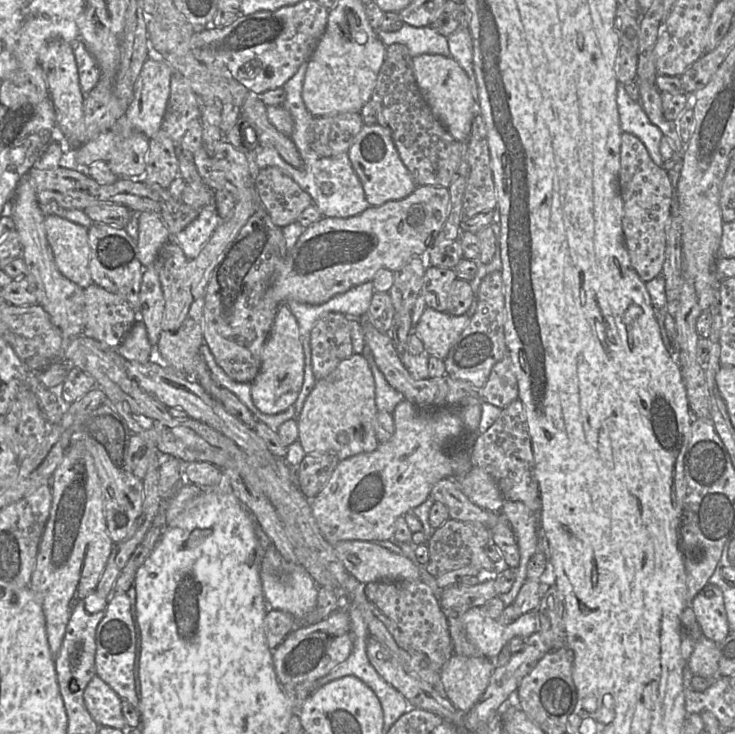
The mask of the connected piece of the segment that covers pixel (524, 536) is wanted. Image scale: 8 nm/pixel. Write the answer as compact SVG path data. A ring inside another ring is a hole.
M504 499L501 513L512 528L520 553L520 563L516 568L515 582L509 592L500 595L505 605L511 605L526 581L529 559L538 547L539 514L531 511L523 502L506 499Z

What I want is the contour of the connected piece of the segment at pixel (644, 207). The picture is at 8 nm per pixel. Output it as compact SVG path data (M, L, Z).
M624 131L621 135L618 181L623 202L624 243L631 266L646 283L662 272L672 222L673 187L666 170L652 161L644 144L633 134Z

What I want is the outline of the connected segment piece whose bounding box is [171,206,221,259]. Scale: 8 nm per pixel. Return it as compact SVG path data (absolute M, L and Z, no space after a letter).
M213 206L205 207L184 230L172 236L171 242L178 244L189 259L194 259L220 223L216 209Z

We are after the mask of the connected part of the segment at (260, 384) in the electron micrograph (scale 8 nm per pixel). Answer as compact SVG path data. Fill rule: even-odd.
M280 304L262 349L259 373L251 384L254 405L264 414L278 414L292 407L304 382L305 357L297 320L286 304Z

